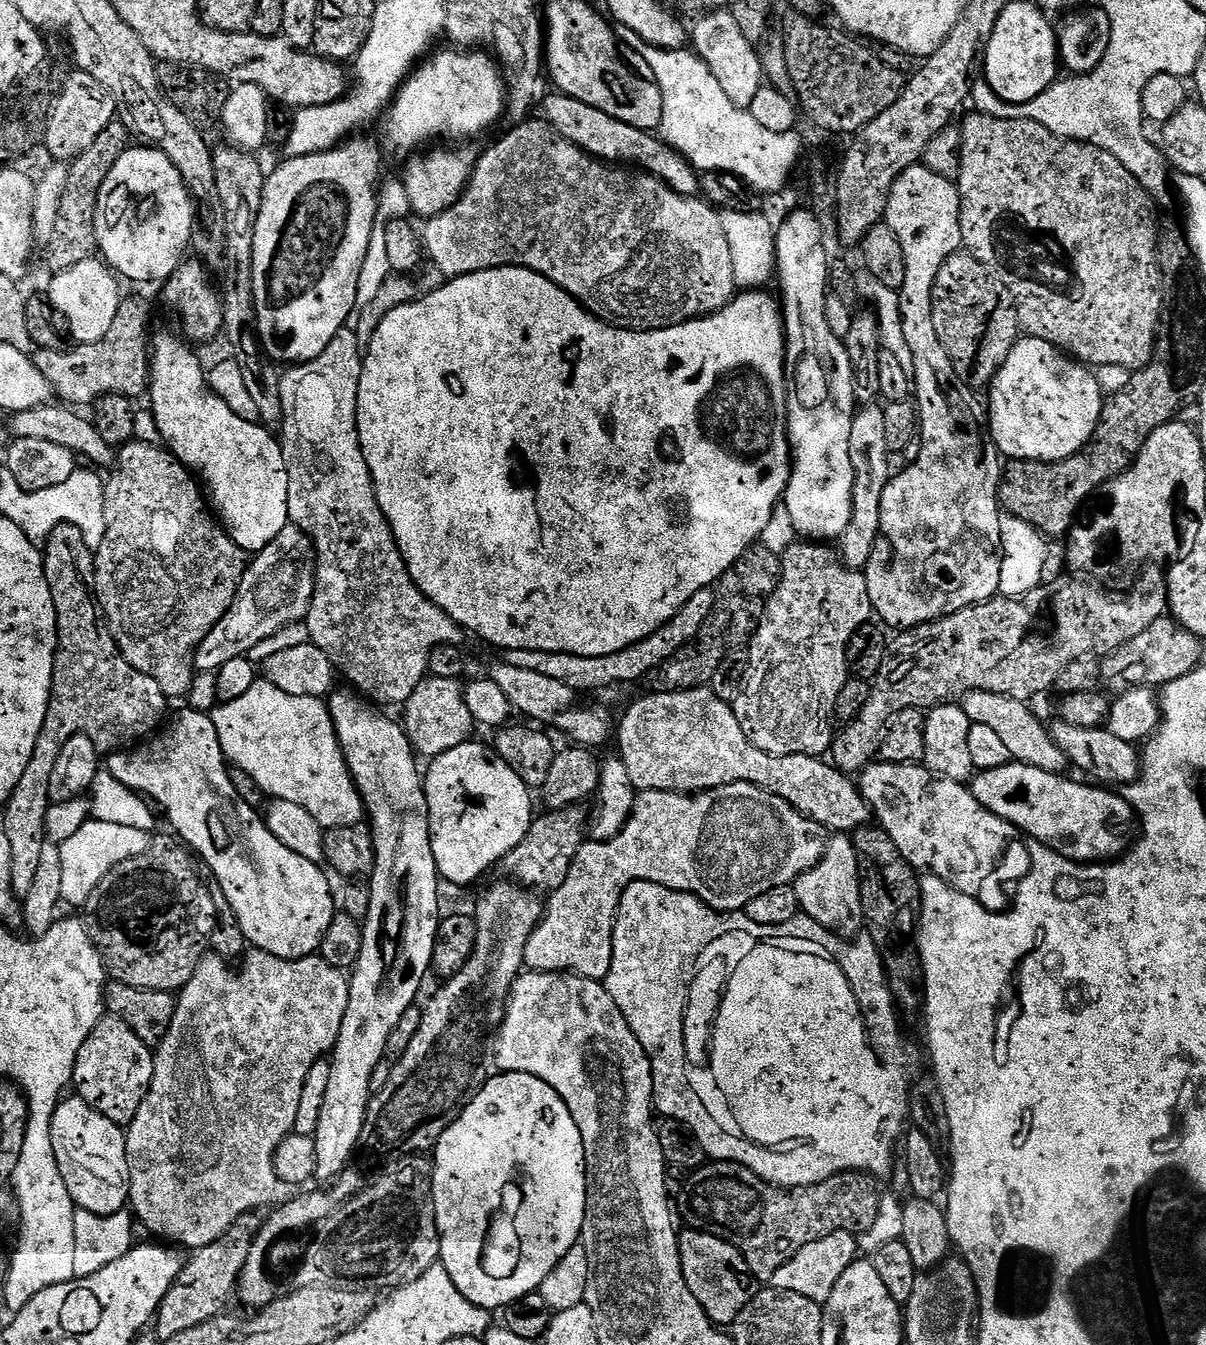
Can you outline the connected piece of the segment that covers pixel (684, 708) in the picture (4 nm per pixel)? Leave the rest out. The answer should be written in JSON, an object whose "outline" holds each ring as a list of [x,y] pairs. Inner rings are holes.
{"outline":[[[711,687],[691,688],[681,692],[652,692],[636,700],[618,720],[619,758],[626,764],[633,786],[640,792],[662,790],[695,794],[718,786],[746,782],[782,798],[806,818],[818,822],[832,834],[851,834],[873,819],[872,807],[862,798],[857,781],[849,778],[827,759],[819,756],[775,756],[758,750],[746,738],[733,705],[722,702]]]}

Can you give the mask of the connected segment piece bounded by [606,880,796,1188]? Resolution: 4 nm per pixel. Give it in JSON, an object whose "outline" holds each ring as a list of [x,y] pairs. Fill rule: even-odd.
{"outline":[[[636,880],[631,883],[622,894],[620,905],[616,911],[616,925],[612,931],[612,961],[608,971],[606,987],[610,998],[622,1010],[622,1018],[630,1023],[630,1028],[642,1042],[642,1050],[650,1058],[650,1066],[654,1074],[654,1094],[652,1102],[657,1113],[669,1120],[677,1120],[686,1125],[689,1130],[702,1142],[706,1154],[713,1161],[728,1160],[732,1164],[746,1166],[746,1170],[754,1170],[758,1178],[762,1178],[771,1184],[779,1184],[782,1188],[792,1187],[796,1181],[796,1160],[792,1160],[792,1152],[784,1156],[784,1160],[776,1160],[776,1156],[768,1156],[744,1136],[740,1136],[739,1128],[732,1124],[732,1116],[728,1116],[726,1110],[722,1110],[720,1104],[715,1101],[712,1094],[701,1093],[697,1081],[692,1078],[693,1069],[690,1067],[686,1050],[683,1048],[683,1022],[686,1019],[688,981],[692,978],[694,962],[700,960],[700,956],[708,956],[704,946],[720,936],[722,932],[728,932],[730,928],[750,926],[750,918],[743,911],[718,912],[715,908],[701,903],[696,896],[689,892],[670,890],[668,887],[658,886],[654,882]]]}

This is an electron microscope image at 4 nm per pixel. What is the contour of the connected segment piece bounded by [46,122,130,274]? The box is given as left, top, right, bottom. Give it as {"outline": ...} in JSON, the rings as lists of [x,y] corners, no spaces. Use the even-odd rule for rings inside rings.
{"outline":[[[114,122],[106,126],[102,134],[98,134],[98,139],[91,144],[90,150],[71,161],[66,191],[62,193],[62,203],[58,206],[58,222],[54,222],[54,234],[46,244],[49,273],[65,272],[70,270],[70,266],[78,266],[78,262],[86,262],[97,255],[96,211],[102,182],[106,182],[110,170],[114,170],[114,162],[118,162],[118,158],[122,158],[129,147],[130,133],[127,126]]]}

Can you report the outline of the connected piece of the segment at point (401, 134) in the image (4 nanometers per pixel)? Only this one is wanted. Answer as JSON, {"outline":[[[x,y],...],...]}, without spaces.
{"outline":[[[448,46],[445,52],[433,51],[431,55],[427,57],[411,73],[410,76],[400,85],[399,91],[396,93],[394,99],[391,102],[390,107],[383,113],[382,123],[384,122],[384,144],[392,152],[404,152],[403,154],[412,154],[417,150],[423,149],[427,140],[436,140],[432,142],[472,142],[475,136],[483,134],[487,128],[492,128],[499,122],[500,116],[505,115],[506,105],[508,103],[508,89],[506,87],[506,81],[504,79],[504,73],[497,61],[493,59],[487,51],[484,50],[457,50],[455,47]]]}

